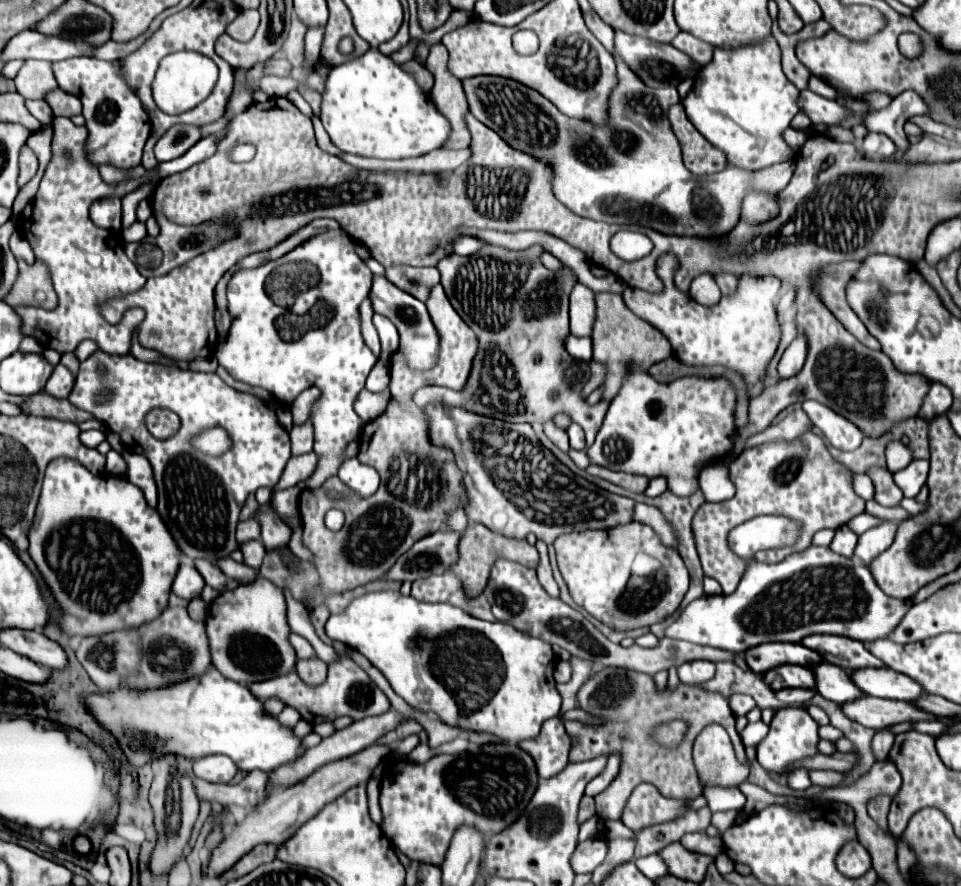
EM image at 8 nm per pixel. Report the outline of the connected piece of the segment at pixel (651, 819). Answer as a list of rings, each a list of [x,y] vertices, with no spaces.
[[[640,784],[632,792],[632,796],[626,804],[626,810],[622,814],[622,822],[630,830],[640,832],[646,826],[668,822],[668,820],[682,816],[684,810],[688,808],[688,804],[690,804],[690,800],[662,796],[658,792],[658,788],[652,784]]]

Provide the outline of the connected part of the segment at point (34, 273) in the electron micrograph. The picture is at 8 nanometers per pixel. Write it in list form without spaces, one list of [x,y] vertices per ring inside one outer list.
[[[18,260],[18,268],[20,268],[18,280],[10,290],[10,294],[6,296],[6,304],[10,304],[12,308],[34,306],[52,310],[58,304],[58,298],[52,288],[46,266],[40,264],[38,260],[32,266],[26,264],[24,260]]]

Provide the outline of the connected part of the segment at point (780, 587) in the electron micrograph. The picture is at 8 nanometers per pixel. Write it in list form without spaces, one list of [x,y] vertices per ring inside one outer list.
[[[732,532],[728,536],[728,544],[732,552],[748,564],[736,592],[732,592],[730,596],[720,594],[720,596],[702,596],[694,600],[664,630],[664,636],[674,640],[688,640],[700,646],[722,648],[730,652],[746,652],[748,648],[754,648],[764,642],[802,642],[802,638],[810,634],[836,634],[860,642],[872,642],[888,636],[912,606],[910,600],[896,600],[886,596],[880,590],[880,586],[872,580],[872,574],[864,564],[852,558],[844,558],[832,552],[828,546],[808,548],[806,552],[788,556],[780,564],[762,564],[754,558],[756,552],[754,546],[750,546],[752,542],[746,542],[746,534]]]

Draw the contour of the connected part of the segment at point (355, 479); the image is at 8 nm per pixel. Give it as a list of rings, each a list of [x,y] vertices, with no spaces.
[[[356,458],[342,462],[342,466],[338,470],[338,478],[352,492],[356,492],[360,496],[372,496],[378,490],[378,484],[380,484],[378,472],[372,466],[360,464]]]

